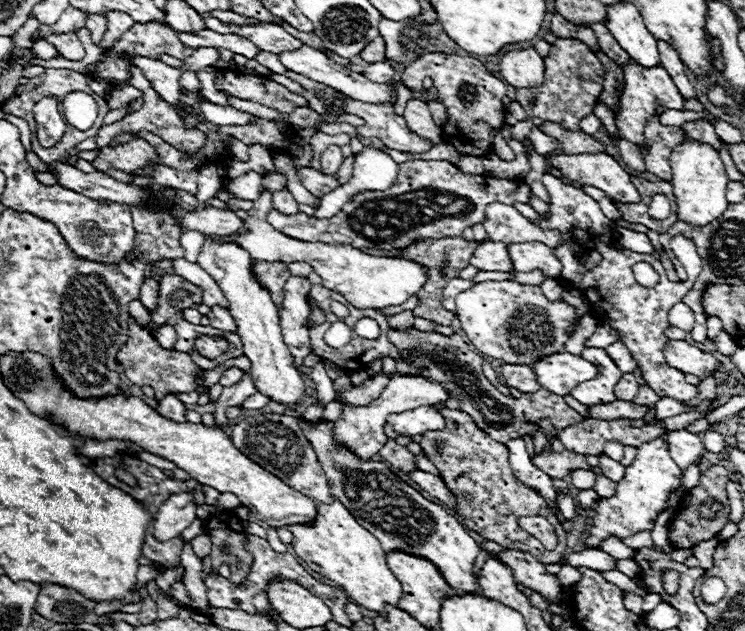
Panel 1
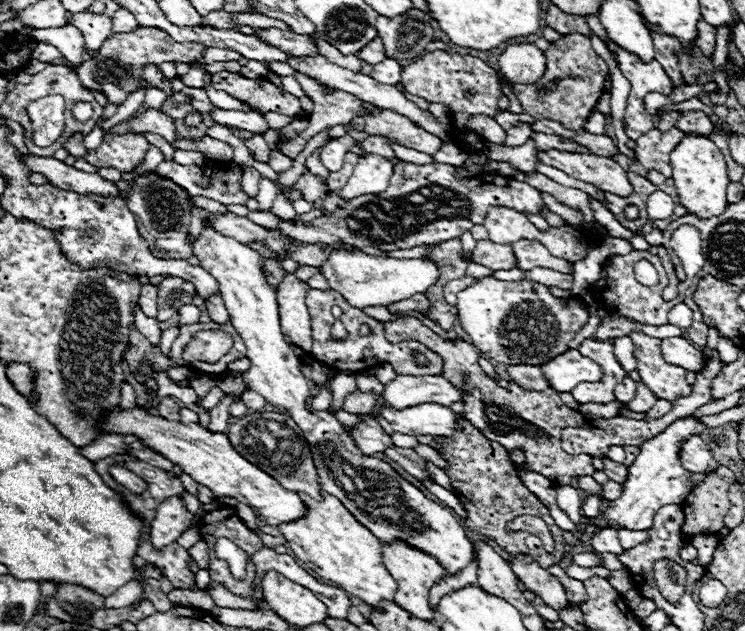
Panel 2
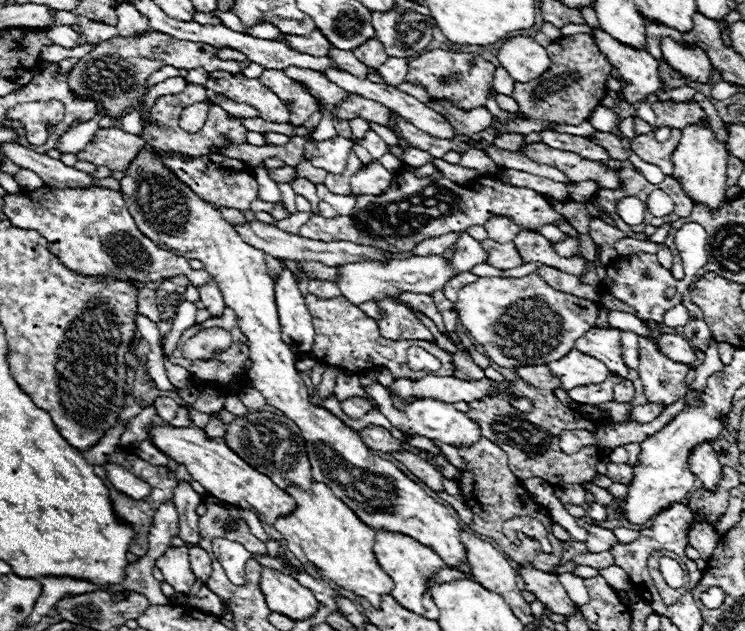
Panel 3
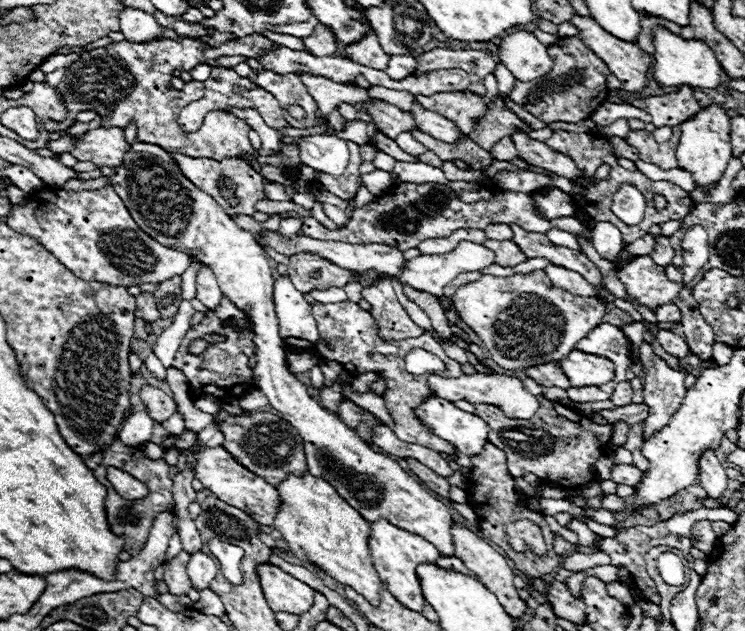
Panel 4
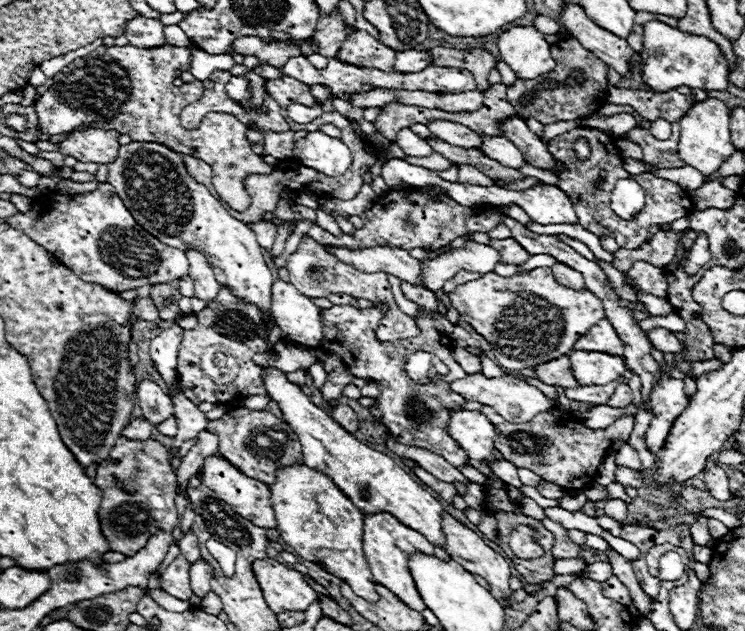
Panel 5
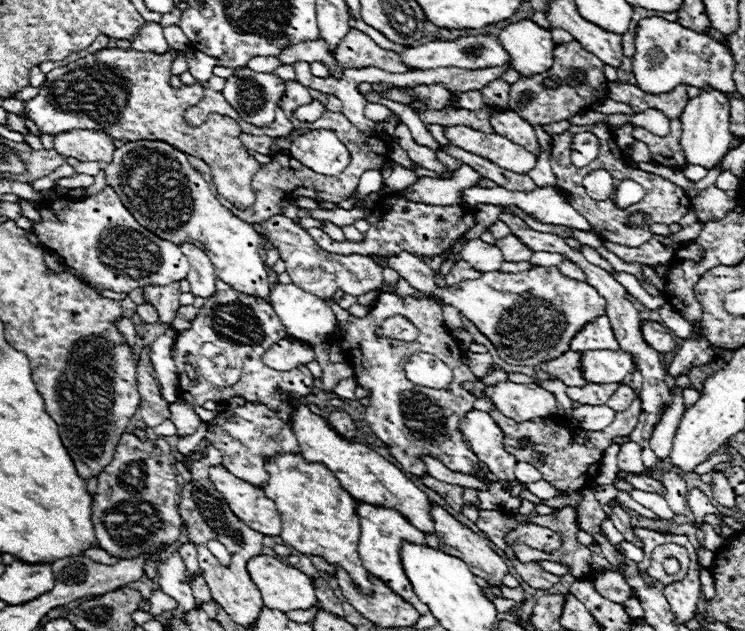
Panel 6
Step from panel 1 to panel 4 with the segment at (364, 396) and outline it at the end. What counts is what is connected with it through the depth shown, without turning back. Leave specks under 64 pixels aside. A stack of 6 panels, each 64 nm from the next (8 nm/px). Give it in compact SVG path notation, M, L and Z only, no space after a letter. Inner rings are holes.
M342 400L338 416L348 428L356 428L362 422L362 408L358 404L354 404L352 400Z

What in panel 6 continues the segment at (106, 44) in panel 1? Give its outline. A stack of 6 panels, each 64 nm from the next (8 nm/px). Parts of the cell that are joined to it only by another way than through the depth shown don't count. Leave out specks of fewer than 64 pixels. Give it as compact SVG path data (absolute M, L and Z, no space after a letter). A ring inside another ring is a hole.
M146 22L144 28L140 28L138 36L132 40L132 48L136 50L148 50L148 52L166 52L170 50L160 24Z

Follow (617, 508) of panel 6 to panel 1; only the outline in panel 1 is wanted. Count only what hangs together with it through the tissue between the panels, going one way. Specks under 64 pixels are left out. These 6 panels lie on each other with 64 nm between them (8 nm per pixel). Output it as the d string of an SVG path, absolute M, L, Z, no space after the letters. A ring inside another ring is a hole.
M580 470L580 472L574 472L570 474L572 478L572 486L578 488L578 490L584 490L584 488L594 488L594 472L592 470Z

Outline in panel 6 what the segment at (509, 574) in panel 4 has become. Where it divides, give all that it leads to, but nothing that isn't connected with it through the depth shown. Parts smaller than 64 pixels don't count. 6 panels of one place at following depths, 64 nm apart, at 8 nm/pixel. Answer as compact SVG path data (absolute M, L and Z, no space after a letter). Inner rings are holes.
M432 504L432 516L436 522L440 548L450 556L460 556L474 576L480 576L500 588L504 576L508 574L506 562L476 532L460 524L444 508Z

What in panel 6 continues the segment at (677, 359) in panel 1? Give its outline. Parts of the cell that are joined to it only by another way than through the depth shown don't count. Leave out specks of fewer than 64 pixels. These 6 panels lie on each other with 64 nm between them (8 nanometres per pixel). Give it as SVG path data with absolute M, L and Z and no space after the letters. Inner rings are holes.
M642 322L642 336L656 352L672 352L676 346L670 330L658 322Z

